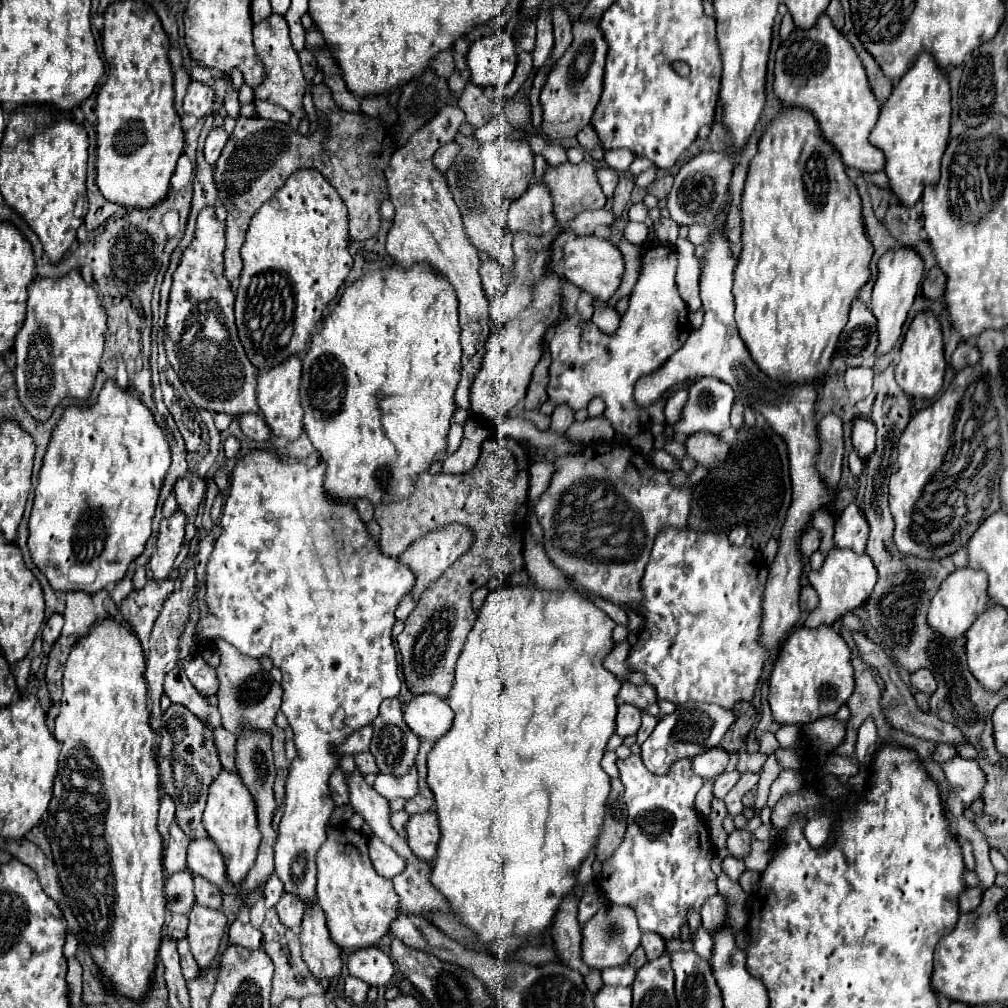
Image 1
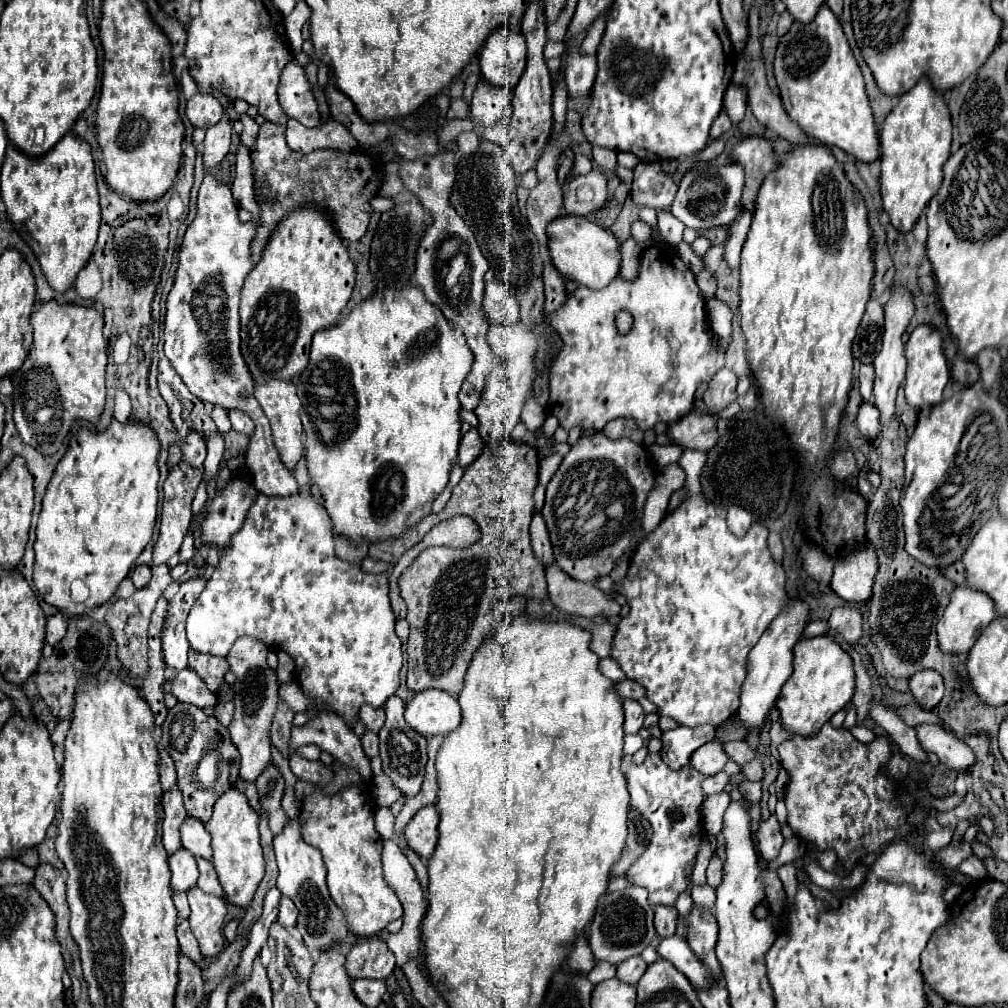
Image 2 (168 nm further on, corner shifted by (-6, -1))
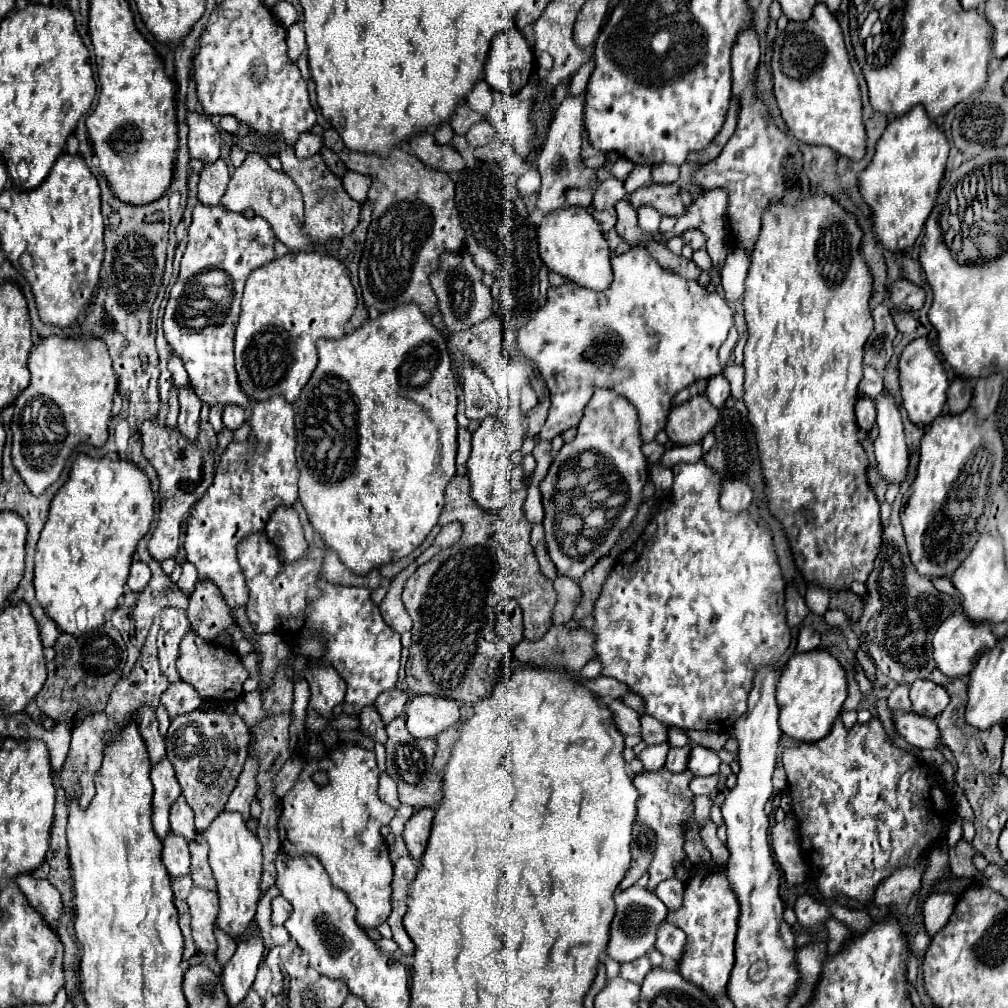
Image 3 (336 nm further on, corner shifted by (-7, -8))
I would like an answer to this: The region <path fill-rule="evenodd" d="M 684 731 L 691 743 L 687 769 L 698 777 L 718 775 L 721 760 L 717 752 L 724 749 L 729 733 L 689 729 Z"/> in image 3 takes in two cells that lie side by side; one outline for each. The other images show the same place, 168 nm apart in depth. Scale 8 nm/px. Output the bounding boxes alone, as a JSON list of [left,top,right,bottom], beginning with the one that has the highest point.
[[684,729,729,753],[687,744,720,776]]

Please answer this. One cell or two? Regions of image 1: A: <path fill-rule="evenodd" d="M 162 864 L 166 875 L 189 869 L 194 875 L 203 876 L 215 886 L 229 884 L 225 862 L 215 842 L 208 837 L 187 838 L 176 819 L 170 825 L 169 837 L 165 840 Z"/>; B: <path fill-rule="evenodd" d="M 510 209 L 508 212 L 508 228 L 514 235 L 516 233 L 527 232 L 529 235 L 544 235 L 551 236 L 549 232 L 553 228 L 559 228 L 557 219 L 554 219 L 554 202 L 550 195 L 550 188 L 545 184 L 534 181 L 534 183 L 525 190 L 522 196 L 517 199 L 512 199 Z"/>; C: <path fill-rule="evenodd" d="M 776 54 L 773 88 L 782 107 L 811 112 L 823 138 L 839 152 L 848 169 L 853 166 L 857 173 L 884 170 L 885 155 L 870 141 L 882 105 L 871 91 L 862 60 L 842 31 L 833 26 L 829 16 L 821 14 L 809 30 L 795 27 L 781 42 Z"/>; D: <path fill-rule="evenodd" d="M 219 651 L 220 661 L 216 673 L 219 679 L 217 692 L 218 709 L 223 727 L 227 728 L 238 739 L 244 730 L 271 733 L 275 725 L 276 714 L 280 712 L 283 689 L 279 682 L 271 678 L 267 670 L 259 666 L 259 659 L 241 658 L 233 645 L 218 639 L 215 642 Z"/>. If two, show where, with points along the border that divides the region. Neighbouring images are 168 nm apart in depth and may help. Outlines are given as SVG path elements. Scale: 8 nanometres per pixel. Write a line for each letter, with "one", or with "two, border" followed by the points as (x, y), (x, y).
A: two, border (190, 839), (186, 846), (187, 868)
B: one
C: one
D: one

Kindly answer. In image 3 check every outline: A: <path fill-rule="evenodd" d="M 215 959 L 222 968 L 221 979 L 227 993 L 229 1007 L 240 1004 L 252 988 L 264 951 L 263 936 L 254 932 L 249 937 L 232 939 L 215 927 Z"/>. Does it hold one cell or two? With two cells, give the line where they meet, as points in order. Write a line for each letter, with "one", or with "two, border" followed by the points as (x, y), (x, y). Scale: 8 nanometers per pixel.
A: two, border (237, 940), (234, 953), (222, 968)

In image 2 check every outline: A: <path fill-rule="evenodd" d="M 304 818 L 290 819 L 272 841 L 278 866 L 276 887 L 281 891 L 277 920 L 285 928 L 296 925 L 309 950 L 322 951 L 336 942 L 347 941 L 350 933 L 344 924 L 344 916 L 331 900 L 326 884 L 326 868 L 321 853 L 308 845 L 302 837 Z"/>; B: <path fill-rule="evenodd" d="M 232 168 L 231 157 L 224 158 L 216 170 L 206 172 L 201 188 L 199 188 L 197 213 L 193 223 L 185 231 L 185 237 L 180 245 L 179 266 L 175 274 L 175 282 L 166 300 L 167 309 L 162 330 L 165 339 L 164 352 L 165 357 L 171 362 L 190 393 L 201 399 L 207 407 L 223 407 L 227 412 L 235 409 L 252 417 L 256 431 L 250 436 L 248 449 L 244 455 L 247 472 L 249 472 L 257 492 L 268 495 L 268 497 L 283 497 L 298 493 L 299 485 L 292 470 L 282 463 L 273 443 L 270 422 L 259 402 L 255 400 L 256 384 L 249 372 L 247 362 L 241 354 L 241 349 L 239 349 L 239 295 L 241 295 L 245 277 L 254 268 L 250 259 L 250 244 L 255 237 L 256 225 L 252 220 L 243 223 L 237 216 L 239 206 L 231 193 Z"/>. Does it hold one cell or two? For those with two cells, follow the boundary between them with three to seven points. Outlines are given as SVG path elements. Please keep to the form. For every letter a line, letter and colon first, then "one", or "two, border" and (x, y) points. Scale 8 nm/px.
A: two, border (282, 896), (286, 896), (299, 911), (296, 924)
B: one

